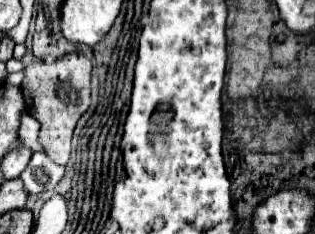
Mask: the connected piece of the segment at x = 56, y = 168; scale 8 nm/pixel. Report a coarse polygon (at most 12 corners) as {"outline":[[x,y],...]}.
{"outline":[[34,153],[20,179],[28,193],[54,189],[62,165]]}

